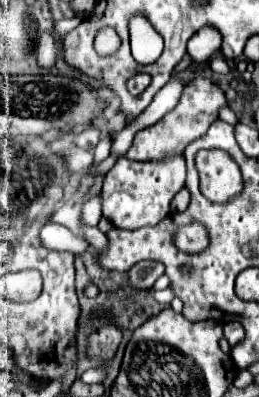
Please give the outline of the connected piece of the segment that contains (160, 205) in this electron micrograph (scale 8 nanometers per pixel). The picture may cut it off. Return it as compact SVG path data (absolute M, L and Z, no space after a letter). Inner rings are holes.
M172 156L160 162L134 162L118 158L110 172L104 176L102 186L102 212L112 220L116 228L144 228L156 226L170 214L170 202L174 194L184 186L186 162L184 156Z

